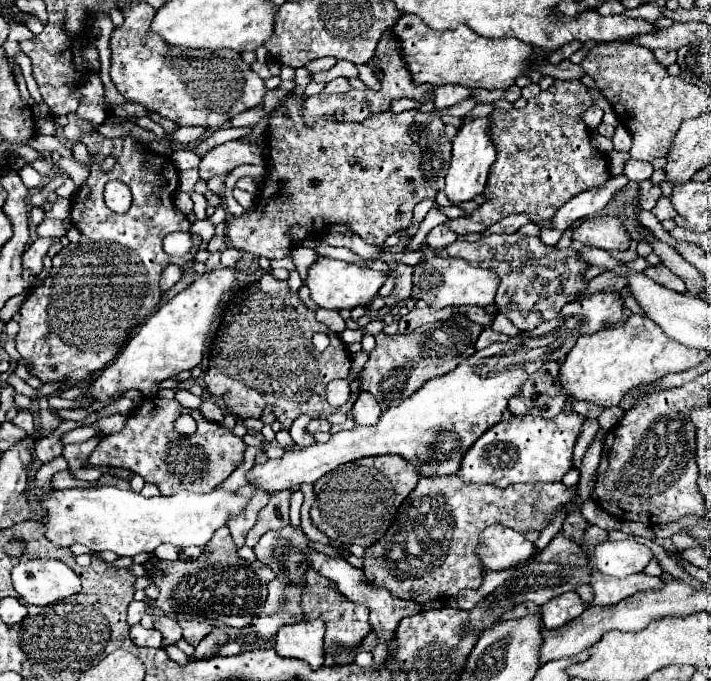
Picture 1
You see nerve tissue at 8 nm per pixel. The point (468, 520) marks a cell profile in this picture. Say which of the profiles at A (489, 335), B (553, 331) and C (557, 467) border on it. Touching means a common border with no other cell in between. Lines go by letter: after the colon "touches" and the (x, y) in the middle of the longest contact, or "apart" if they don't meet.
A: apart
B: touches (438, 477)
C: touches (506, 486)

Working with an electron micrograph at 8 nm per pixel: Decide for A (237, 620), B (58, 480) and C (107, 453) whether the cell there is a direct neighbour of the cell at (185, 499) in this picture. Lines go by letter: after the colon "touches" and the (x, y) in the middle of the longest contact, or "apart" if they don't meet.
A: touches (213, 535)
B: touches (69, 489)
C: touches (190, 491)

